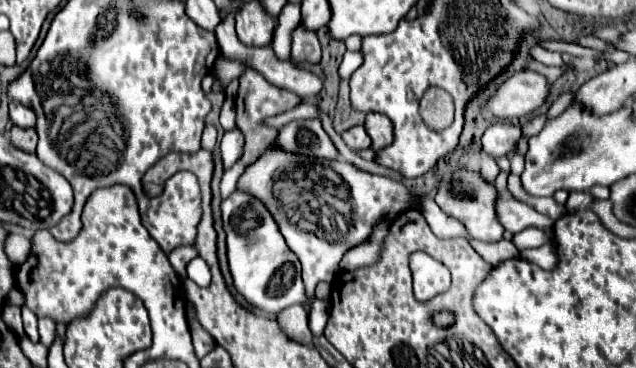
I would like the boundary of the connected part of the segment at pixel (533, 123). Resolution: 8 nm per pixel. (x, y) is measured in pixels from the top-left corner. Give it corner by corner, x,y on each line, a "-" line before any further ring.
543,112
543,114
539,114
539,116
531,116
525,124
523,124
523,136
525,138
531,138
531,136
535,136
535,134
539,134
541,132
541,128
545,126
545,122
547,122
547,114

